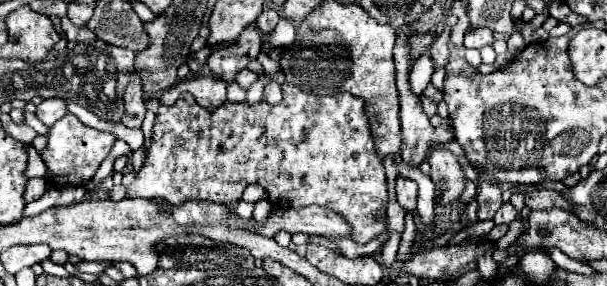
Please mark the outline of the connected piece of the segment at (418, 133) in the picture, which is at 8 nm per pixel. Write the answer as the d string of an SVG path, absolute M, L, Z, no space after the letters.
M402 26L396 30L396 46L394 46L394 62L396 62L396 86L400 92L400 126L402 126L402 136L404 136L404 148L400 152L404 164L408 166L420 166L426 158L426 152L430 148L430 144L437 142L446 143L454 137L453 130L448 119L437 128L430 124L430 118L422 112L420 106L420 96L412 94L410 84L408 84L408 74L410 74L410 60L408 60L408 50L406 50L406 42L412 36L412 26Z

